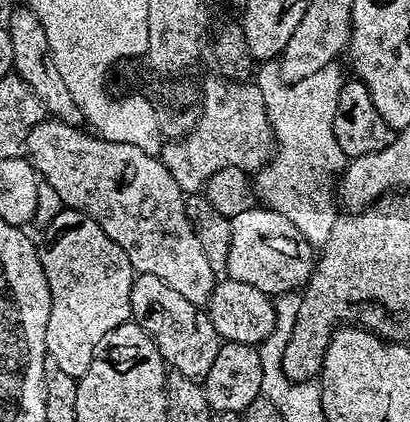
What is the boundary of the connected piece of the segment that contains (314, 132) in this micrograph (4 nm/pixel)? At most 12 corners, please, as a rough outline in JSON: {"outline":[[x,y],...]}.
{"outline":[[346,75],[254,82],[272,126],[254,195],[313,248],[330,241],[350,162],[334,137]]}

